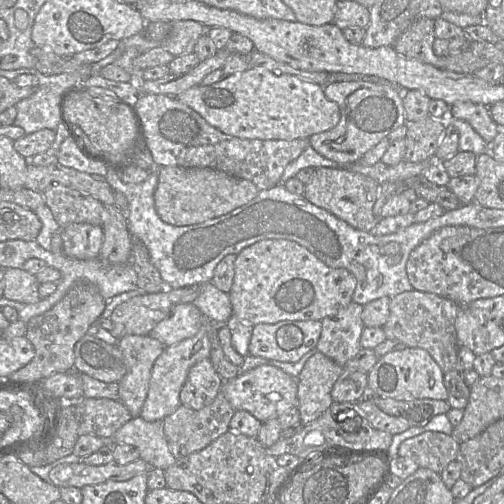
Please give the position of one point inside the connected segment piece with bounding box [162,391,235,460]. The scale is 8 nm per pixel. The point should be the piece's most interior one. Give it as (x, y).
(186, 430)

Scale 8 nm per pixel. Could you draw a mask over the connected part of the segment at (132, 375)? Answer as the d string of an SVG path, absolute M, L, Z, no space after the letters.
M126 335L118 340L118 347L126 365L126 374L118 383L119 400L126 406L132 417L137 417L140 416L147 397L153 365L165 346L150 335Z

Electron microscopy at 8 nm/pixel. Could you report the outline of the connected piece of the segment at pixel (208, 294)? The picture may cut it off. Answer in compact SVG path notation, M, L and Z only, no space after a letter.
M206 282L199 286L199 294L192 302L203 314L204 318L215 324L226 323L232 315L232 307L228 293Z

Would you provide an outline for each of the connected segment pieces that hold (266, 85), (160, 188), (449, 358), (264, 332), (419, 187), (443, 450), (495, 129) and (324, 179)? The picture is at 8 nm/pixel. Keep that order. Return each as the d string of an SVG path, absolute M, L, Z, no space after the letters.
M263 67L248 68L208 86L193 86L176 98L199 113L213 127L241 139L309 139L314 134L332 129L340 121L338 104L325 96L321 85L289 74L276 75Z
M163 166L154 192L155 209L166 223L184 226L222 216L251 201L259 189L251 181L213 168Z
M412 288L392 297L389 309L389 317L383 325L386 339L400 342L406 347L426 350L444 374L456 368L459 345L455 321L459 305L455 301L433 292Z
M321 320L256 324L252 330L249 354L281 362L298 362L306 353L316 349L321 328Z
M425 175L392 182L401 182L405 187L412 188L418 197L424 198L429 203L437 203L444 210L455 210L461 206L461 202L448 186L436 185L429 181Z
M426 431L403 441L398 456L409 458L419 467L441 474L450 462L456 460L459 445L452 435Z
M458 101L451 105L447 118L468 122L488 144L502 129L492 119L487 106L469 101Z
M321 167L315 170L311 180L304 186L304 196L308 201L358 230L371 232L379 221L373 213L373 207L379 195L380 184L367 176L346 167Z

